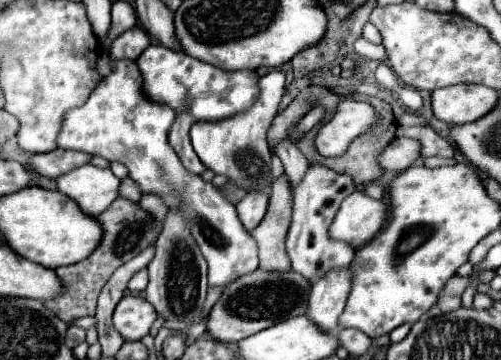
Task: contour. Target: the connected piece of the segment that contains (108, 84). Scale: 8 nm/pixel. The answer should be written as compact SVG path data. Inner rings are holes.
M111 59L111 73L97 83L87 103L65 115L57 143L61 149L83 151L123 163L143 195L161 197L169 211L177 211L183 217L209 265L209 287L225 287L259 267L257 245L241 227L235 205L231 205L217 187L181 167L177 153L167 141L173 119L175 113L167 105L151 103L141 93L141 73L133 61Z

